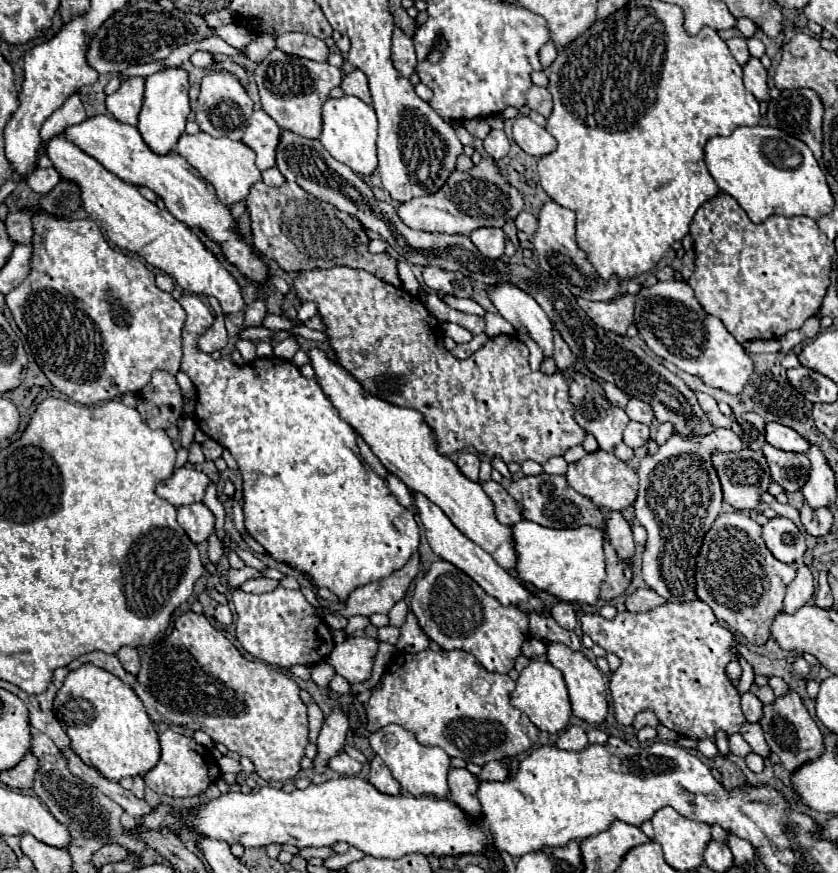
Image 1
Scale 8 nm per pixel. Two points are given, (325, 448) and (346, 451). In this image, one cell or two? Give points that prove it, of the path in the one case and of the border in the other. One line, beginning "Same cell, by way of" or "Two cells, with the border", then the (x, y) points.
Same cell, by way of (335, 448)

